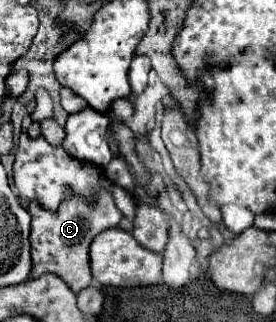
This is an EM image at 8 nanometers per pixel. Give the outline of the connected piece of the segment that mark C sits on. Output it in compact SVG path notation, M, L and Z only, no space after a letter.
M99 187L95 191L97 205L89 205L81 195L67 197L57 211L43 209L37 201L29 203L31 221L31 257L33 257L33 271L31 277L39 277L43 273L59 275L69 287L77 293L87 287L93 279L91 263L89 263L89 245L93 237L105 229L117 227L121 221L121 211L113 203L113 195Z

